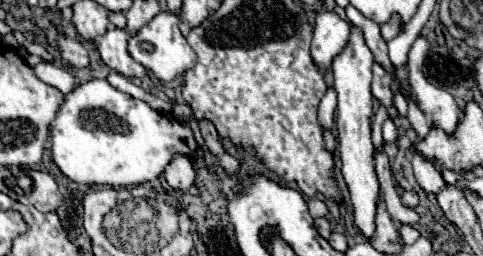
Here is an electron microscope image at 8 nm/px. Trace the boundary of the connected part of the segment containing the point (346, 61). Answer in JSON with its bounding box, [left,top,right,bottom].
[331,24,379,238]

